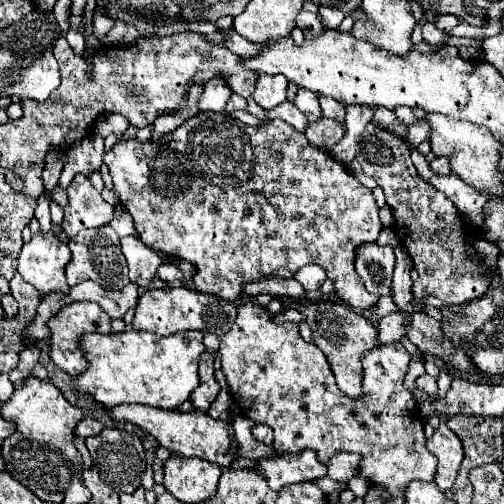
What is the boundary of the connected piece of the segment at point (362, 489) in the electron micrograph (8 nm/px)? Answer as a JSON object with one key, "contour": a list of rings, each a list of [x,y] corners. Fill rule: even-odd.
{"contour":[[[357,475],[348,482],[347,488],[350,489],[356,497],[364,498],[368,492],[369,483],[364,477]]]}

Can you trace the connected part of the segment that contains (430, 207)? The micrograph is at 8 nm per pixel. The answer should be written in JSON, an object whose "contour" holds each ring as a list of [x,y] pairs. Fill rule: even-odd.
{"contour":[[[368,124],[360,136],[356,160],[362,164],[362,170],[366,172],[366,176],[370,176],[378,182],[378,186],[386,194],[386,204],[392,208],[394,230],[398,234],[398,240],[402,240],[402,244],[406,246],[408,254],[414,260],[414,270],[418,272],[418,280],[412,286],[414,296],[418,300],[424,300],[426,294],[432,294],[446,304],[462,304],[462,302],[470,302],[470,300],[482,296],[488,290],[488,280],[482,280],[478,276],[476,260],[470,260],[464,254],[464,222],[458,216],[458,210],[450,202],[450,198],[446,194],[440,194],[440,190],[436,190],[434,186],[430,186],[428,182],[424,182],[420,178],[420,174],[416,172],[416,168],[410,160],[408,144],[400,136],[396,136],[388,130],[382,130],[376,124]]]}

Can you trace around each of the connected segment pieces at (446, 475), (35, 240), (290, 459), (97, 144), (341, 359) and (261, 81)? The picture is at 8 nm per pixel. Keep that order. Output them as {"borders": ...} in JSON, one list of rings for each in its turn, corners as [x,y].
{"borders":[[[[440,422],[440,426],[432,434],[432,438],[428,438],[426,448],[438,458],[438,472],[436,472],[434,482],[444,492],[454,484],[454,480],[458,476],[458,468],[464,458],[462,442],[446,426],[446,422]]],[[[52,230],[36,232],[20,250],[18,272],[28,284],[36,286],[40,296],[48,296],[54,290],[68,292],[64,268],[70,262],[70,256],[68,244]]],[[[302,450],[300,454],[278,454],[276,458],[260,458],[254,468],[266,478],[272,490],[326,476],[326,468],[324,464],[320,466],[314,450]]],[[[88,134],[88,138],[82,138],[76,146],[70,146],[62,156],[64,166],[58,186],[66,188],[78,172],[88,176],[92,170],[98,170],[102,166],[102,156],[104,138],[100,134]]],[[[338,300],[310,304],[310,306],[304,308],[304,314],[306,314],[306,322],[308,322],[312,336],[314,336],[314,344],[326,354],[328,364],[330,364],[334,376],[336,376],[338,388],[344,394],[348,394],[350,398],[358,398],[360,392],[362,392],[360,390],[360,386],[362,386],[360,356],[362,356],[364,350],[378,346],[374,324],[368,318],[364,318],[362,314],[356,314],[354,310],[346,308]]],[[[258,74],[258,82],[254,88],[252,98],[266,110],[274,108],[276,104],[286,100],[288,92],[288,78],[280,76],[270,76],[270,74]]]]}

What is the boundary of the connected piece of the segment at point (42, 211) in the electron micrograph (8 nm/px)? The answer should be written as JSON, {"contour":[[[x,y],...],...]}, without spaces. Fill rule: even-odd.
{"contour":[[[44,190],[44,192],[42,192],[42,196],[40,196],[40,200],[36,200],[36,212],[34,212],[34,216],[38,218],[38,222],[40,222],[40,228],[42,228],[42,230],[50,230],[50,228],[52,228],[48,204],[50,204],[50,192],[48,192],[48,190]]]}

